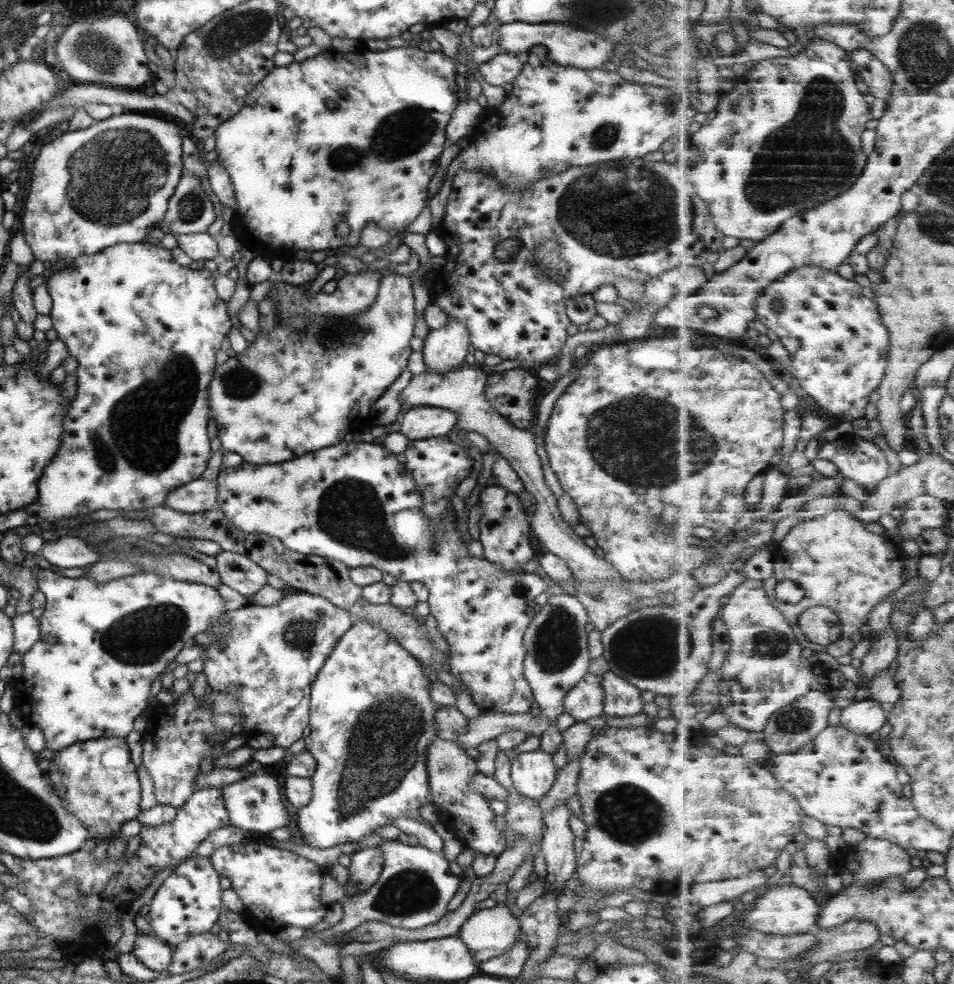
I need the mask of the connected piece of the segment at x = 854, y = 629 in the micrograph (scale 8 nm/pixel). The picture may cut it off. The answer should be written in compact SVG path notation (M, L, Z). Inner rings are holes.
M840 511L838 515L818 516L815 520L801 521L794 526L783 538L774 550L775 566L773 580L765 583L767 596L771 604L776 606L793 627L797 642L802 647L809 648L814 653L826 652L832 657L839 658L845 654L851 654L851 650L864 639L861 628L868 624L869 615L872 610L884 603L893 593L897 592L906 580L905 559L906 554L903 547L889 543L884 534L873 534L865 530L865 522L859 521L856 514L849 511ZM781 580L792 580L805 590L803 598L795 604L785 603L775 598L773 582ZM812 606L827 606L832 608L841 619L841 638L837 642L822 645L811 642L799 626L800 616Z

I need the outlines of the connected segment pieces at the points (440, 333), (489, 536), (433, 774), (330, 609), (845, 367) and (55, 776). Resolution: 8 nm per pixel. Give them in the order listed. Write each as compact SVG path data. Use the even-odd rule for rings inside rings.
M448 320L438 330L430 330L422 338L421 356L426 369L442 374L464 365L469 346L467 331L464 324L456 320Z
M492 482L481 489L476 506L479 509L479 540L483 558L490 563L498 564L506 571L523 570L525 563L535 554L529 543L529 515L520 505L520 498L515 493L507 492L504 488Z
M437 737L431 739L426 746L430 803L438 810L439 822L454 832L463 848L468 847L479 855L497 857L504 850L505 839L492 823L495 814L488 809L488 799L468 786L470 776L478 772L474 761L455 742Z
M288 589L275 604L261 606L251 603L225 611L223 618L230 624L230 631L226 636L215 639L210 632L192 636L192 644L204 650L200 659L209 689L230 694L238 700L241 734L247 734L249 737L269 734L273 738L272 746L297 748L301 743L303 728L308 725L311 683L339 638L351 628L352 616L323 597Z
M805 265L804 267L791 271L789 274L785 275L783 279L772 282L763 290L755 307L757 320L765 324L767 328L770 328L789 351L793 366L788 375L799 380L800 386L804 388L809 397L815 400L817 406L822 410L826 410L829 415L837 421L844 420L851 423L853 420L864 419L865 408L867 408L867 404L869 404L869 394L871 394L871 392L877 392L888 370L889 352L891 352L892 346L891 332L889 332L887 325L884 324L883 316L880 315L879 304L877 304L871 296L865 295L863 288L861 288L854 279L843 278L843 276L839 276L836 270L821 267L809 268L809 266Z
M103 736L70 744L50 761L45 774L62 800L62 806L78 818L97 840L111 840L118 836L121 825L140 811L137 771L129 759L125 738Z

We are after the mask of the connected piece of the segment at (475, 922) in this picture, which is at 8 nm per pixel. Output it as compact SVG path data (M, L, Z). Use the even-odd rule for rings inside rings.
M505 906L475 910L460 926L456 936L477 963L507 952L513 942L521 942L521 928Z

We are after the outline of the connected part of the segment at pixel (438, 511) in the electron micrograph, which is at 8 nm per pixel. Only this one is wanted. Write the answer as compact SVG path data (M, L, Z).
M449 436L411 440L407 443L407 448L403 451L403 456L405 457L403 466L405 466L406 472L409 472L409 476L412 477L417 490L422 494L422 511L431 522L435 522L435 520L439 520L439 515L444 515L452 510L452 506L447 501L447 498L450 494L455 494L456 486L472 471L472 458L465 450L449 441Z

